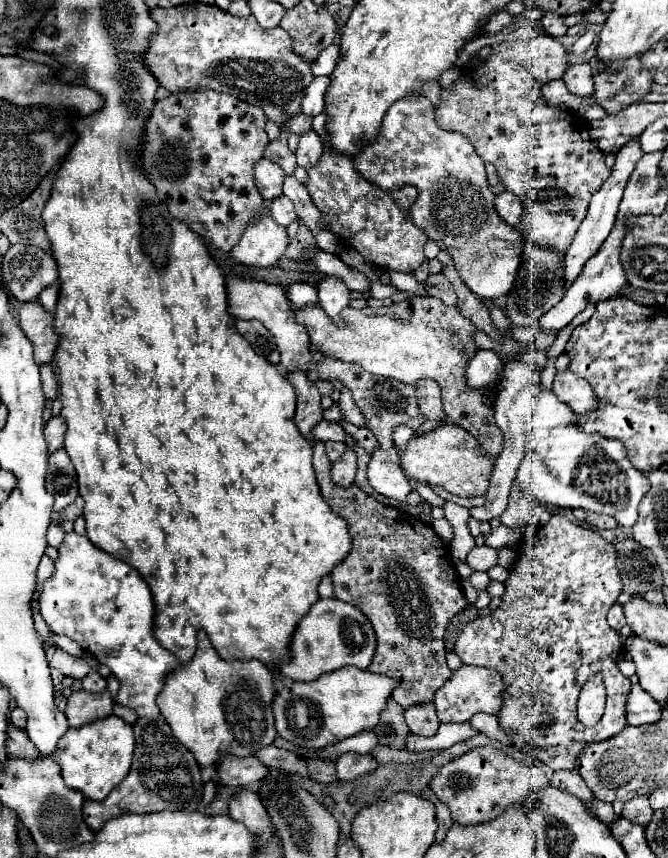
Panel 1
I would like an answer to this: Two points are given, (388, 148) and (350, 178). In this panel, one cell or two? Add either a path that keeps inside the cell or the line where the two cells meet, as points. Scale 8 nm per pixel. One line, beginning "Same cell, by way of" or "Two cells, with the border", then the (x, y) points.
Two cells, with the border (353, 158), (356, 171), (374, 185), (379, 185), (383, 190), (388, 191), (396, 190), (406, 185), (414, 186), (417, 189), (417, 196)

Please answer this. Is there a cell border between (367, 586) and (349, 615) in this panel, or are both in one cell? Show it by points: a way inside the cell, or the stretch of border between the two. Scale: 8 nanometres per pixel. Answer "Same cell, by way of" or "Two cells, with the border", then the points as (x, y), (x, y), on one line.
Two cells, with the border (334, 598), (341, 599), (360, 609), (370, 620), (374, 628), (376, 650), (367, 670)

